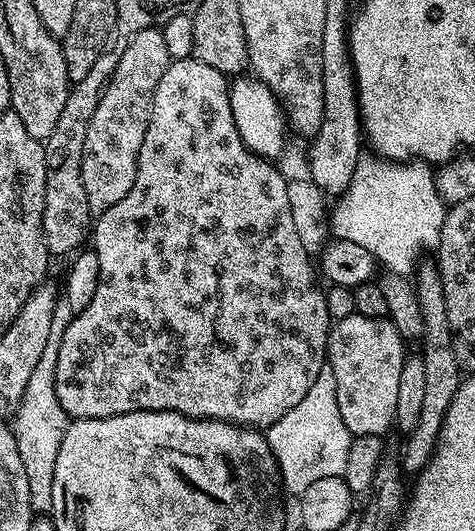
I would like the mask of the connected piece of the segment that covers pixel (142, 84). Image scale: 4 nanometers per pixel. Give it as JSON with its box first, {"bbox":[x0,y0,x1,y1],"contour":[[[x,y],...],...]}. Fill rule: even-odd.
{"bbox":[81,28,172,218],"contour":[[[162,28],[141,31],[130,37],[124,45],[127,46],[119,53],[119,62],[97,103],[97,109],[93,111],[93,119],[89,119],[89,135],[85,135],[83,144],[81,183],[85,183],[85,199],[89,199],[92,218],[100,217],[105,211],[109,211],[109,207],[113,207],[113,203],[121,203],[121,199],[129,195],[129,187],[133,187],[133,179],[137,175],[137,155],[141,151],[141,143],[149,127],[155,88],[157,83],[161,83],[161,75],[165,75],[172,62],[169,50],[165,47]]]}

